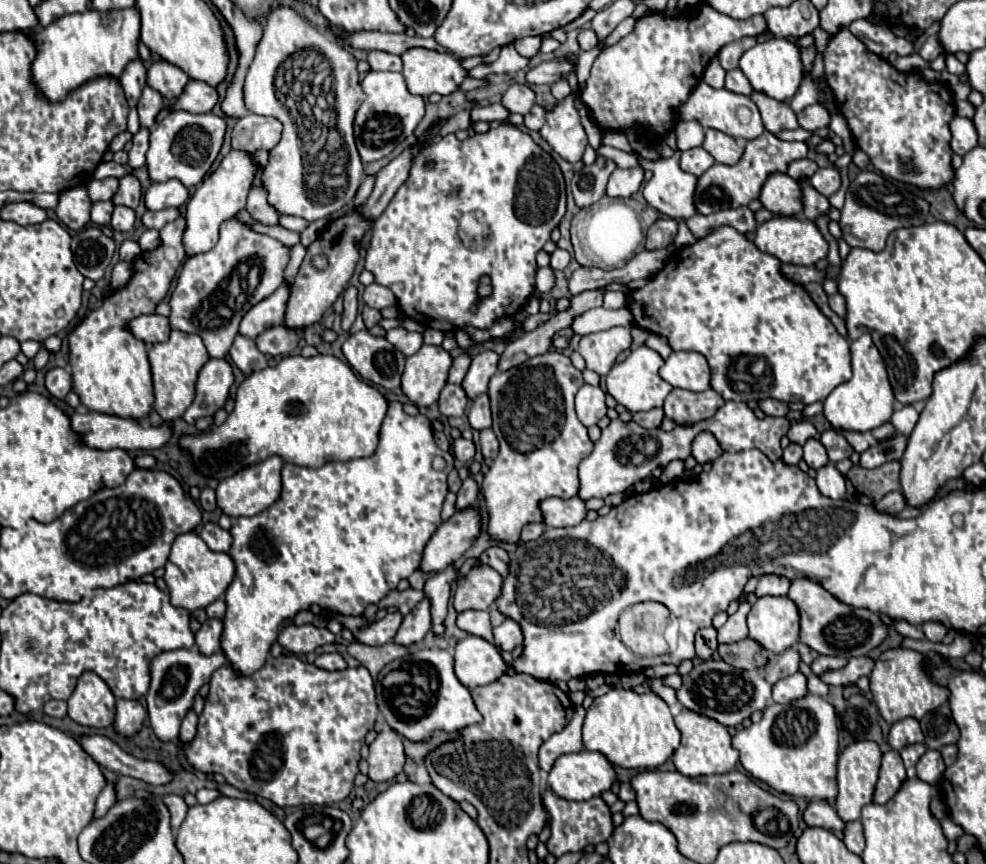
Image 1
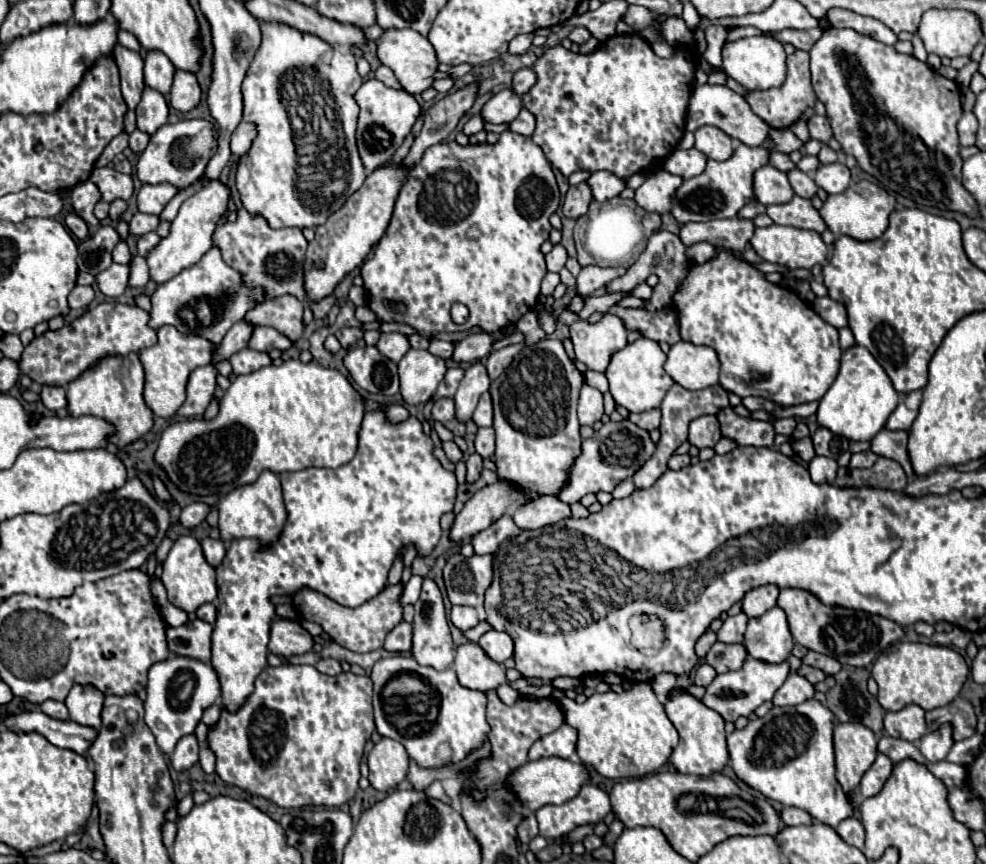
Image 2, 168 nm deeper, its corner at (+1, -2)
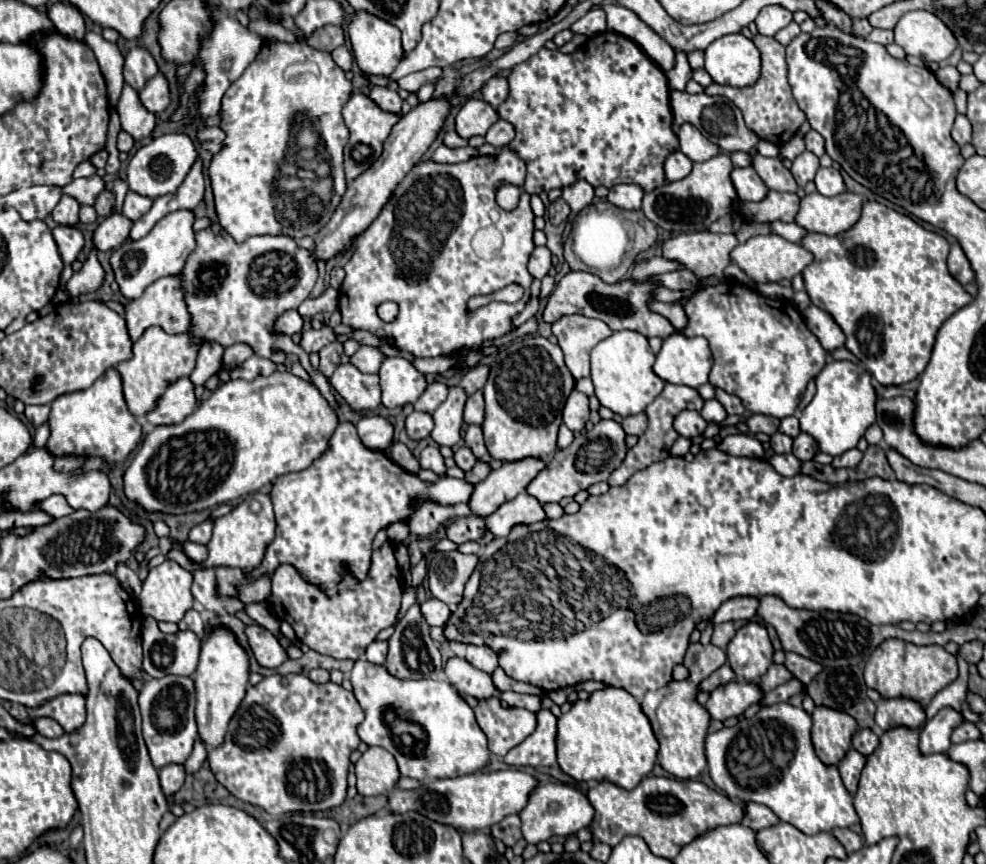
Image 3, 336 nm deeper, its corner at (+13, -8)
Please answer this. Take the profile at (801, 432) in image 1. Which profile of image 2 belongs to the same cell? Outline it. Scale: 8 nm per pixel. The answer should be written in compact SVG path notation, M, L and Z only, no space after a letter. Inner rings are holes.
M788 417L788 419L776 419L774 421L774 431L780 433L780 435L786 435L786 437L792 435L794 427L796 427L796 419L792 419L792 417Z

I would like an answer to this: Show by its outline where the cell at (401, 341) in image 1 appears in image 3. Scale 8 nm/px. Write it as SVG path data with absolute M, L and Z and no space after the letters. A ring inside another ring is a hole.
M364 345L350 357L350 363L356 365L362 373L378 373L378 369L380 369L384 359L386 357L382 355L382 351L378 347Z

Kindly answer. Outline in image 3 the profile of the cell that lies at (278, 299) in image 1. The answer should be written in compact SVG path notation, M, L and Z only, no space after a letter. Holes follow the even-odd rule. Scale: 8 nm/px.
M204 343L202 349L198 351L196 369L190 375L192 383L204 385L212 375L216 375L222 367L222 357L224 357L224 347L220 343Z

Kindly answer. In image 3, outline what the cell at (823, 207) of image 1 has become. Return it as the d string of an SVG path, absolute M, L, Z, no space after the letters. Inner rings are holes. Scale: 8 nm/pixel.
M754 155L754 169L762 177L762 181L772 191L784 191L784 193L796 193L798 183L794 175L782 165L780 159L768 159L762 155Z

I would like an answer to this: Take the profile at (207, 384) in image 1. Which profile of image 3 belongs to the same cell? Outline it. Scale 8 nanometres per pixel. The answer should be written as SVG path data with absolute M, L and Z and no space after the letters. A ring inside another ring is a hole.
M190 377L178 379L174 385L166 389L166 393L158 401L158 409L146 415L150 425L176 425L196 409L194 383Z

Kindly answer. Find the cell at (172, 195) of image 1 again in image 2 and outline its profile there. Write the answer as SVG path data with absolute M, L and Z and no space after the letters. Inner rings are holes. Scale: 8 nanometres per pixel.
M170 183L160 185L142 185L138 191L138 211L160 215L160 211L166 207L166 203L176 195L176 187Z

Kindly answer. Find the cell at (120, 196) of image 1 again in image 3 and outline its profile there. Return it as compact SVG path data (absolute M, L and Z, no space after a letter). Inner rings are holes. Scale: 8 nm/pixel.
M92 175L86 179L74 179L70 185L62 187L62 191L74 197L80 205L94 205L96 197L106 189L104 179L100 175Z

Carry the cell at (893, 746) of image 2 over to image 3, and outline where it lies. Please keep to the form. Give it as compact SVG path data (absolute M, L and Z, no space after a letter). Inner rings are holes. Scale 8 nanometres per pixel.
M860 729L856 735L854 735L854 741L852 741L852 747L862 753L864 757L872 755L880 745L880 737L876 733L872 733L870 729Z

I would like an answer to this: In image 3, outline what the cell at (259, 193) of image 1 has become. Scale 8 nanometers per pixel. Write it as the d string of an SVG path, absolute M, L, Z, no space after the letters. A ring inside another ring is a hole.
M212 223L208 229L196 233L196 249L188 257L182 277L186 301L194 317L192 335L204 341L218 341L224 347L248 343L260 357L270 357L274 349L296 353L328 403L334 409L340 407L326 377L318 369L312 369L302 347L294 345L286 335L272 333L272 321L288 309L298 309L316 283L316 261L310 251L300 249L286 235L256 235L244 243L236 243L218 223Z

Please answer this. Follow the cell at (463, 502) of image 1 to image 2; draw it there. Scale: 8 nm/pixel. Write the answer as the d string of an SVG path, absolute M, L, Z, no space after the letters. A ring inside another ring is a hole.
M472 453L468 459L466 459L466 467L468 467L468 483L474 483L478 477L480 477L480 471L482 471L482 457L478 453Z

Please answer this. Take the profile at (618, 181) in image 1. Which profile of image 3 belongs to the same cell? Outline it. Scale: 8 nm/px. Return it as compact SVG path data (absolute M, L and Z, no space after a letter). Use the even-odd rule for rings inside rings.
M580 179L580 181L564 187L562 189L562 197L570 205L572 215L576 215L580 209L584 209L584 207L588 207L592 203L594 187L586 179Z

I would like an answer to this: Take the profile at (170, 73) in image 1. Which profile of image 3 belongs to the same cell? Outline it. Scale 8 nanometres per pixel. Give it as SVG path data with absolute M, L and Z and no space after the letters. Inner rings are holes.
M142 47L130 49L124 63L124 81L130 87L134 87L136 91L142 91L146 87L146 81L156 73L158 73L158 65L146 49Z

